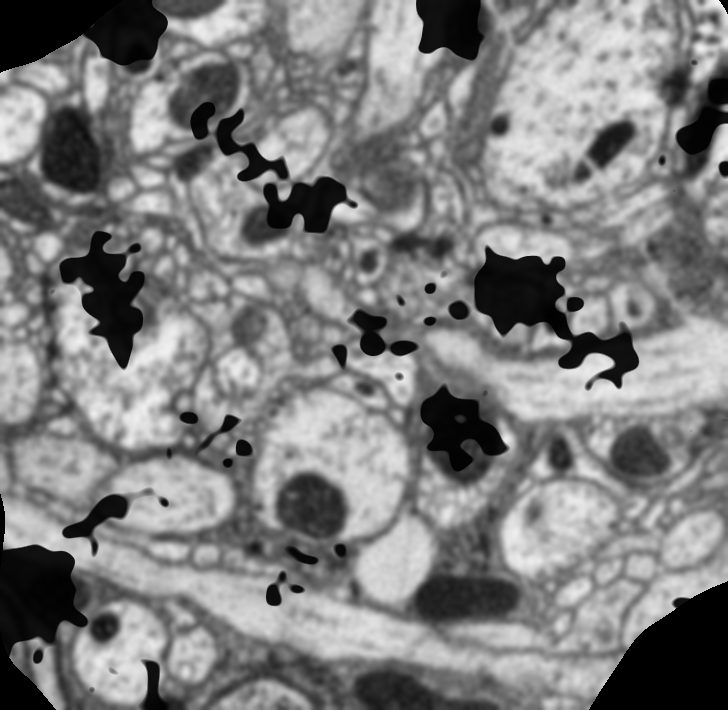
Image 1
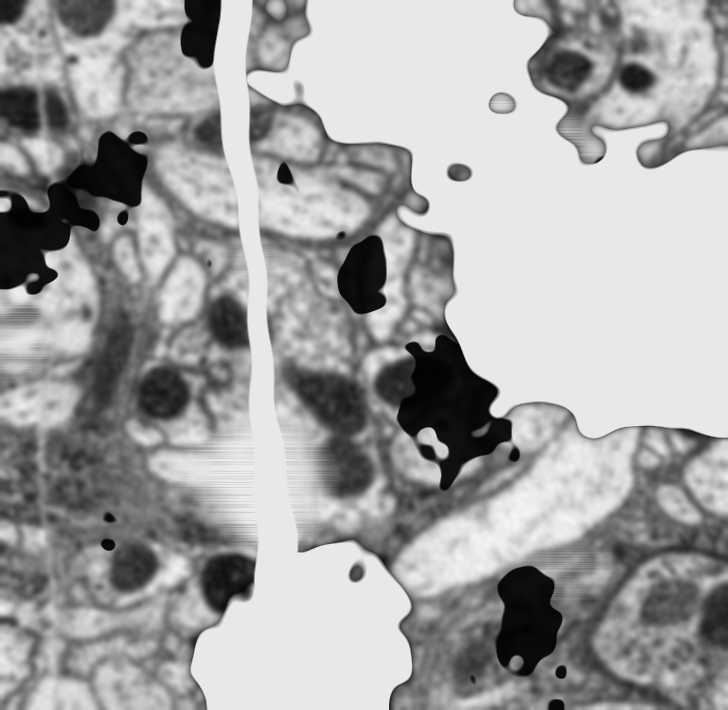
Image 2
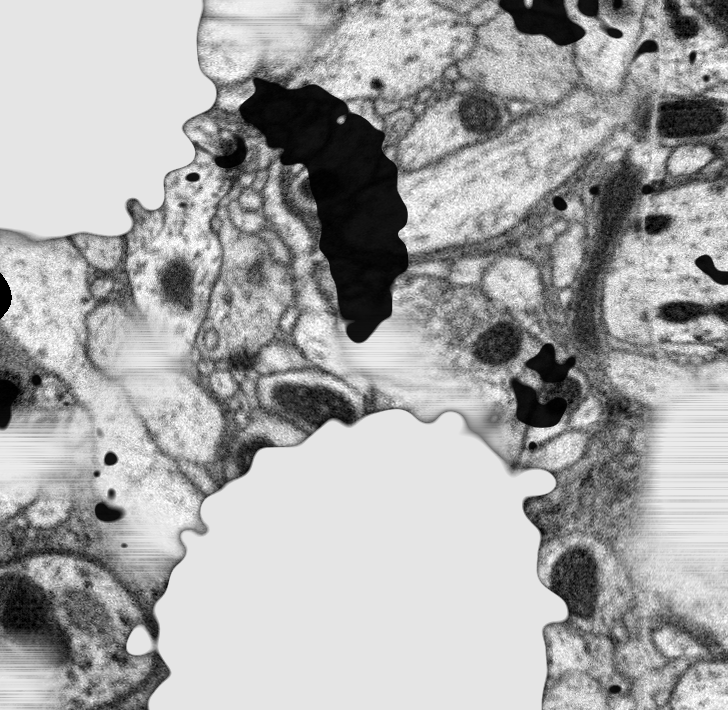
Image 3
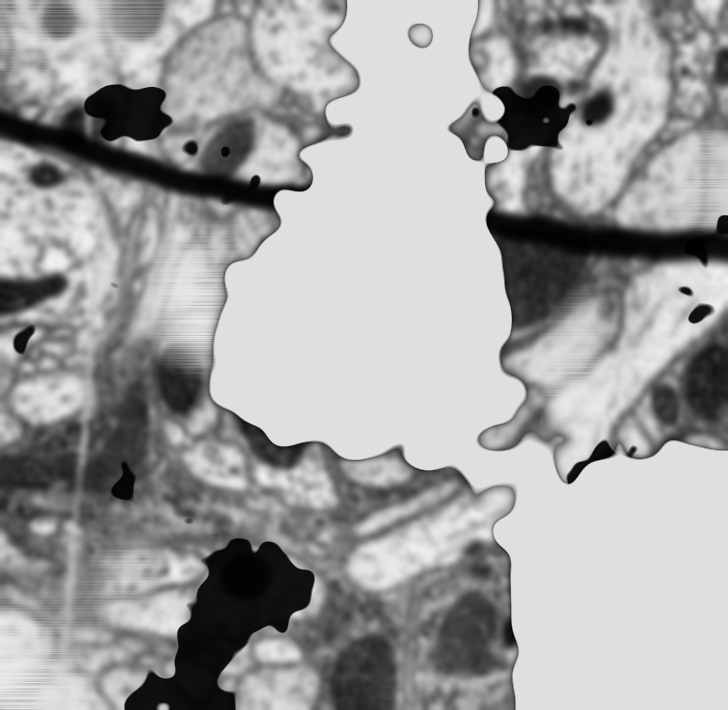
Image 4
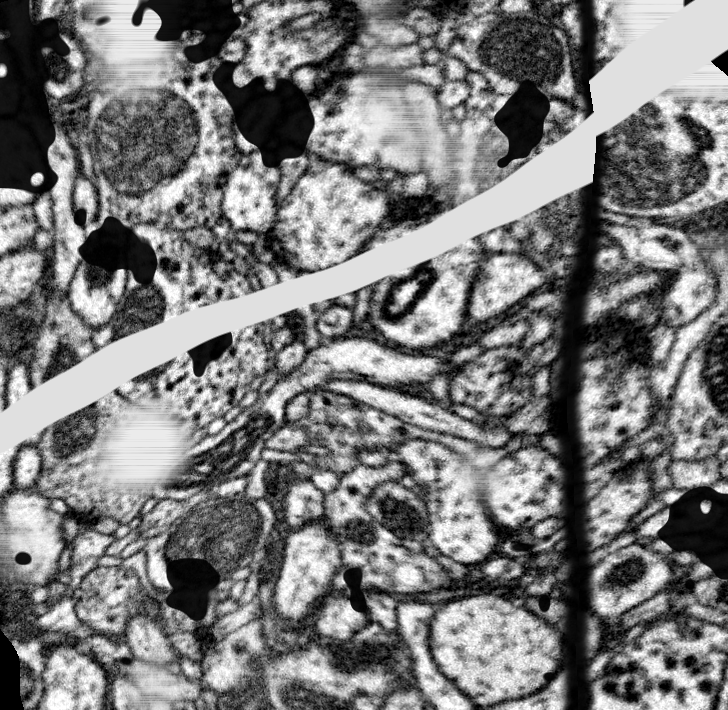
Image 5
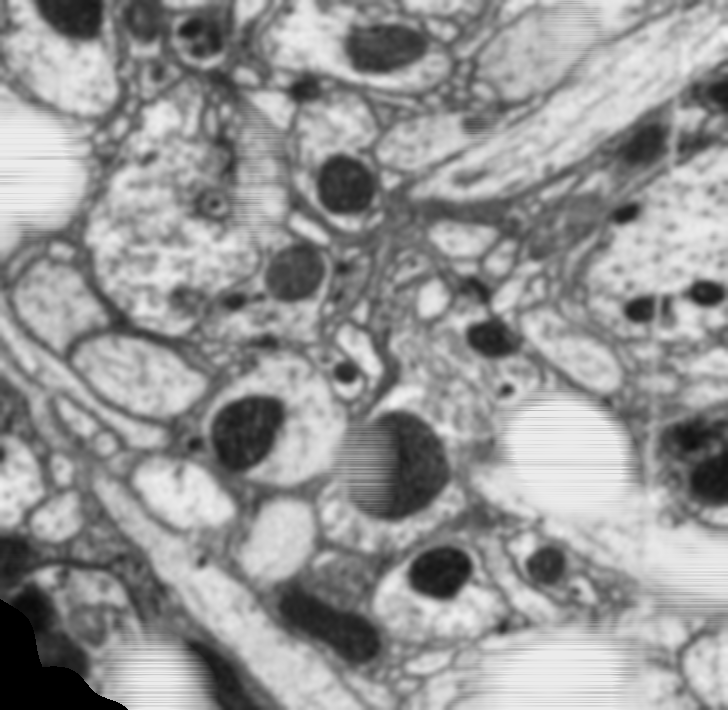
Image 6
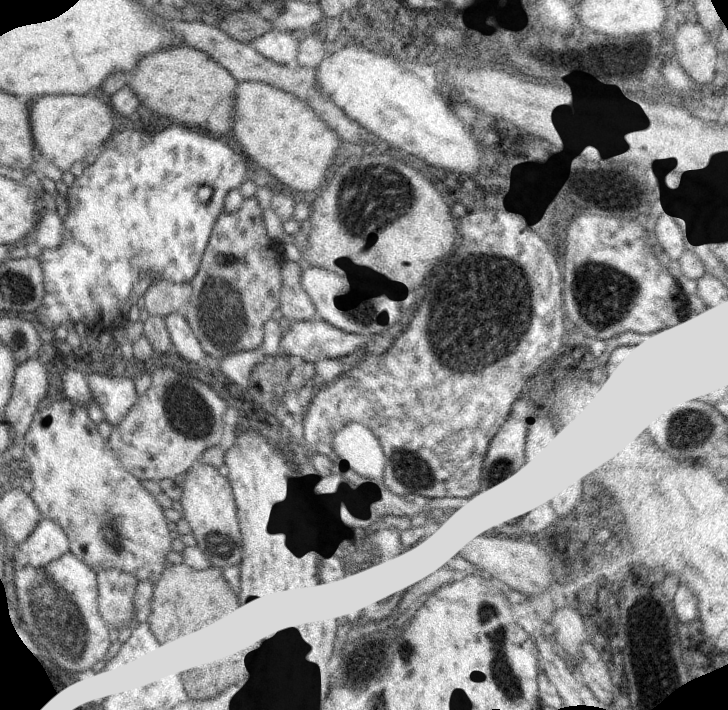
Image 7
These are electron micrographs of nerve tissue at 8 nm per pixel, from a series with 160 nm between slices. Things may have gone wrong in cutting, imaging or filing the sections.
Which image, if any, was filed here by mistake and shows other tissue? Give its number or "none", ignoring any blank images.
5

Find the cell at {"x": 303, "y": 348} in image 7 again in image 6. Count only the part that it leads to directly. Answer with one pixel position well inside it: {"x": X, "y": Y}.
{"x": 356, "y": 343}

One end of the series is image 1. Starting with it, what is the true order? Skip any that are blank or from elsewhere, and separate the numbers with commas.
1, 6, 7, 3, 2, 4

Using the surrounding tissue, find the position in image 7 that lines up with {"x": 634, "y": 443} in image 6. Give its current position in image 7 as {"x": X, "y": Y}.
{"x": 590, "y": 558}

